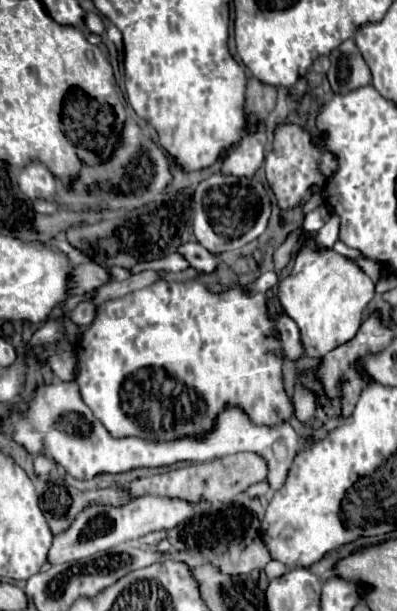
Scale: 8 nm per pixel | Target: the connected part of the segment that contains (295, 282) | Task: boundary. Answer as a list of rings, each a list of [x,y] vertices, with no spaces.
[[[307,240],[297,254],[291,274],[283,278],[277,288],[277,300],[281,302],[283,312],[299,326],[305,356],[313,358],[321,358],[335,350],[335,346],[355,338],[365,306],[373,296],[375,284],[369,276],[365,276],[345,256],[333,250],[317,250],[313,240]]]

